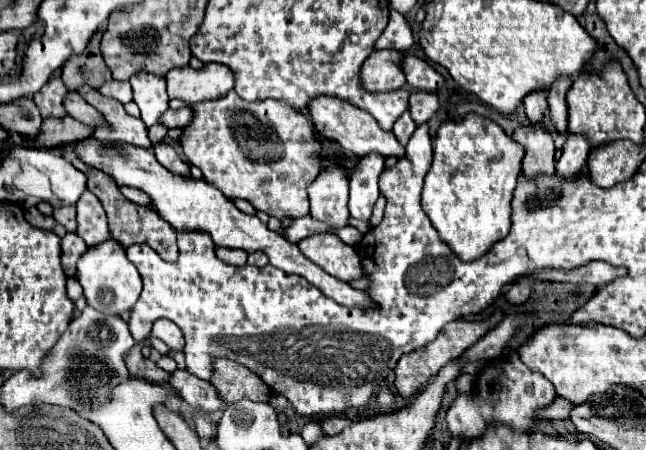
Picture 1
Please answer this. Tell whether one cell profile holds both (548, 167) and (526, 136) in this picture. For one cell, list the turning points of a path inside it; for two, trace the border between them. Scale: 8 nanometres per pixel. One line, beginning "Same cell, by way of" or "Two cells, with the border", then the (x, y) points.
Same cell, by way of (539, 150)

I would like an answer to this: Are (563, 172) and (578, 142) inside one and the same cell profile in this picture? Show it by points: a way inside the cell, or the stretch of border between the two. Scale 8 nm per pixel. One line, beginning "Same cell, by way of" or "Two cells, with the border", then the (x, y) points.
Same cell, by way of (568, 171), (578, 155)

